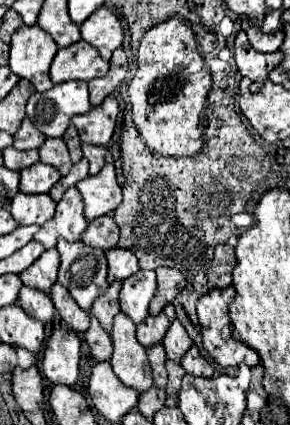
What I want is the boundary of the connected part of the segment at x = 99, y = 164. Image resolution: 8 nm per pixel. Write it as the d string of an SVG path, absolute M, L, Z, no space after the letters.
M84 143L82 151L84 151L84 157L90 161L90 175L96 175L106 163L112 163L112 153L102 145Z

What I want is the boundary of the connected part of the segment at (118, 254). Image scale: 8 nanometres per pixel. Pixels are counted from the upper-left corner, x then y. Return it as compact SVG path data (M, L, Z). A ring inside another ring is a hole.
M114 247L112 251L106 251L106 259L108 259L108 281L126 279L128 275L134 275L138 271L136 255L128 249Z

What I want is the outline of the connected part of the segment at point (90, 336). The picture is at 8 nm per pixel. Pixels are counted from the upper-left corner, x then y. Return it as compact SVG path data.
M92 317L92 325L84 333L84 339L86 339L86 343L90 347L90 353L92 353L92 357L96 361L108 361L108 357L112 357L112 339L100 327L100 323L96 321L96 317Z

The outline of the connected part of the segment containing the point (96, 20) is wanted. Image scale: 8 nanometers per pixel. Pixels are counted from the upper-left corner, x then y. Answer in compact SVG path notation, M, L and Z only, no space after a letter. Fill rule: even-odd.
M106 7L96 9L96 13L92 13L88 21L84 21L80 31L82 31L82 39L92 47L96 47L100 57L104 57L104 61L110 61L112 51L120 47L124 39L124 29L118 17Z

